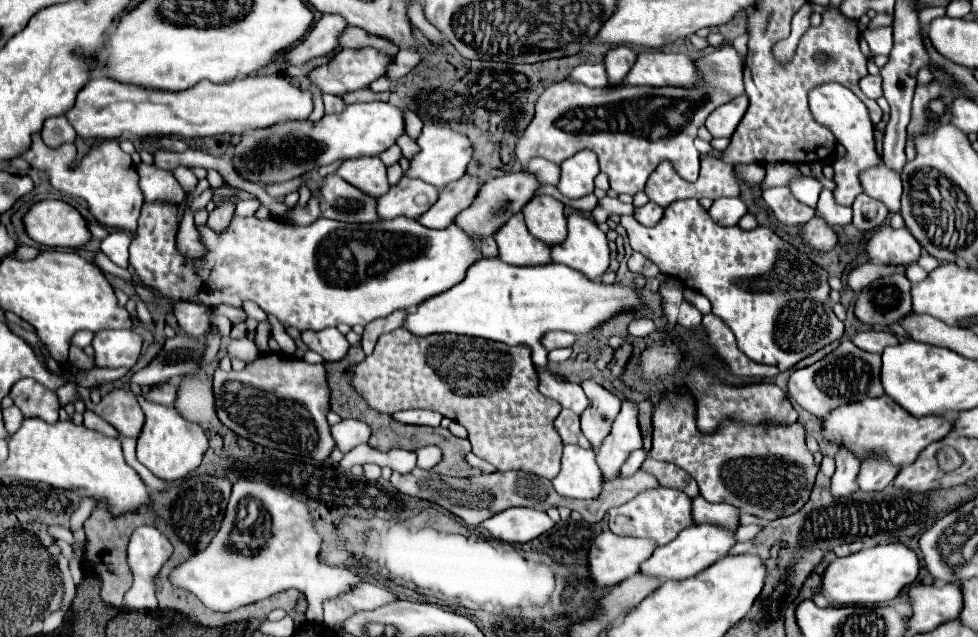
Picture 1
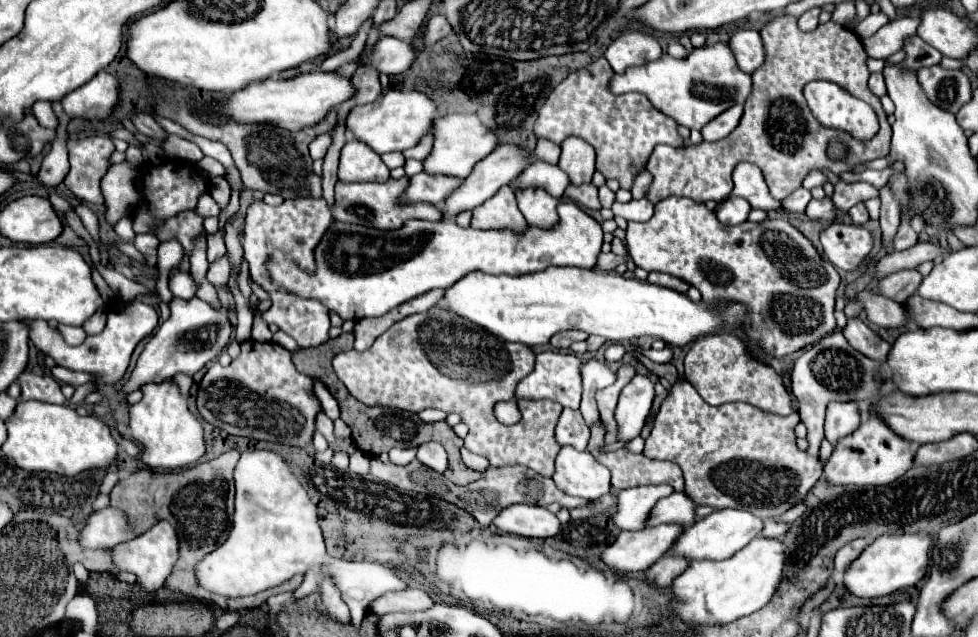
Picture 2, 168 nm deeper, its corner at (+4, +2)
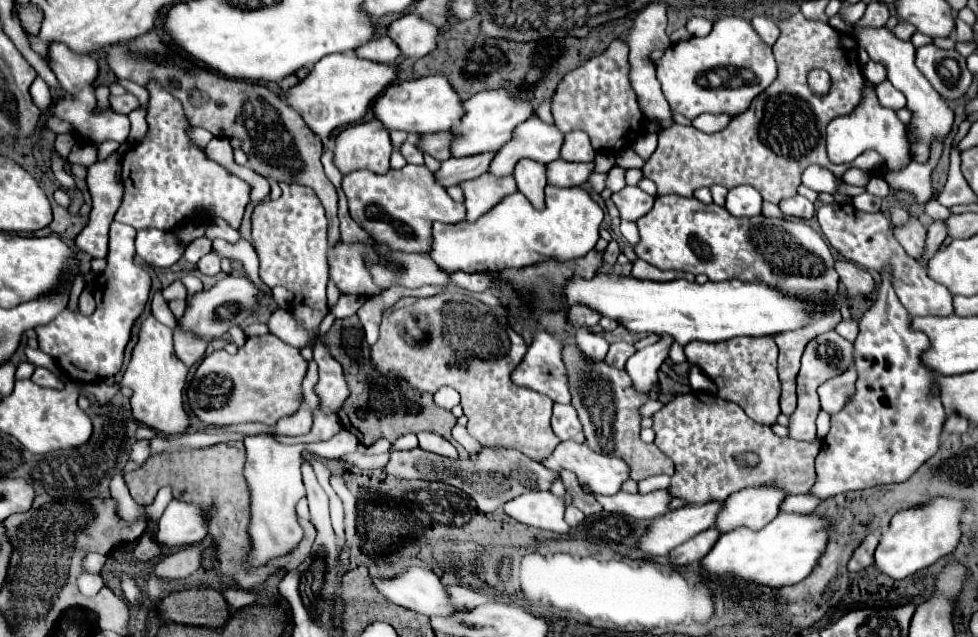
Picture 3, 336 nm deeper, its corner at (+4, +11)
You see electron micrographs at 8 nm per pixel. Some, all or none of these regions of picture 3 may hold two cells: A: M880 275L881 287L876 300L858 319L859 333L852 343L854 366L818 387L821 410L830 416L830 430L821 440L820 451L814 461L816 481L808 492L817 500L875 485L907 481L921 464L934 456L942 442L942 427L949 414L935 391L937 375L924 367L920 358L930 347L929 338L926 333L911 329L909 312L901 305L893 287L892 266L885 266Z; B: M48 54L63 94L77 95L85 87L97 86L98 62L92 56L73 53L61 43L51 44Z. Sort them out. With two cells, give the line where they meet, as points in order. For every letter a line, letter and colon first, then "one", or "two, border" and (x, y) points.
A: two, border (854, 366), (857, 375), (853, 385), (852, 396), (837, 412), (829, 415)
B: one

